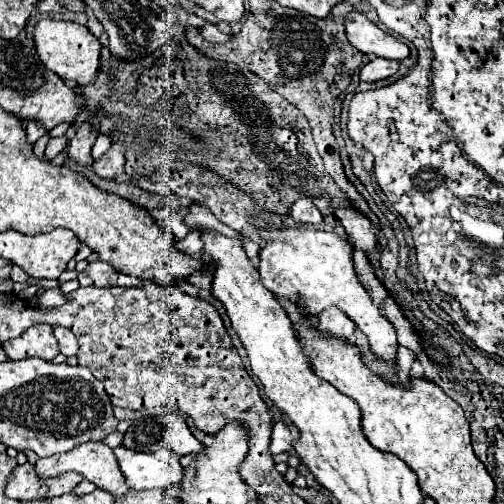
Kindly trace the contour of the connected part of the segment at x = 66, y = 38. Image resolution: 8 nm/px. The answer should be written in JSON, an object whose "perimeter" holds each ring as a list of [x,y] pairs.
{"perimeter":[[[40,20],[34,28],[34,42],[36,52],[42,60],[42,64],[56,72],[62,80],[72,80],[78,86],[94,84],[96,74],[100,70],[100,42],[98,38],[82,24],[76,22],[64,22],[64,20]]]}

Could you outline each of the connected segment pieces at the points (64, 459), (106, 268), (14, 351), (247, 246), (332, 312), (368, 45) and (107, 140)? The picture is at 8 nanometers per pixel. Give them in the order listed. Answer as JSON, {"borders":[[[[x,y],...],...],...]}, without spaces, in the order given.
{"borders":[[[[88,442],[88,444],[80,444],[76,448],[72,448],[70,452],[66,454],[54,454],[54,456],[48,456],[48,458],[40,458],[36,464],[34,464],[34,470],[39,476],[40,480],[47,478],[54,478],[58,474],[64,474],[64,472],[80,472],[86,480],[94,482],[98,488],[110,492],[112,496],[118,496],[120,494],[126,494],[130,488],[128,484],[124,482],[124,476],[120,474],[120,468],[116,466],[116,456],[114,452],[104,446],[104,442]]],[[[100,260],[88,264],[88,268],[78,274],[78,282],[80,286],[126,286],[126,288],[142,284],[142,280],[138,280],[136,276],[120,274],[112,270],[108,262],[100,262]]],[[[36,324],[28,328],[18,338],[4,342],[2,348],[10,360],[24,360],[32,356],[38,356],[42,360],[52,360],[56,354],[60,354],[58,342],[48,324]]],[[[240,234],[240,239],[243,243],[244,250],[250,259],[250,261],[253,263],[254,266],[258,266],[259,263],[259,252],[260,247],[258,244],[250,240],[246,235]]],[[[336,306],[324,308],[322,314],[318,314],[318,326],[324,332],[332,332],[332,334],[344,336],[344,338],[350,338],[354,334],[354,322],[350,322],[346,318],[346,314],[342,314],[342,310]]],[[[350,12],[346,16],[346,36],[354,48],[358,48],[362,54],[368,56],[380,56],[400,62],[410,54],[404,42],[380,30],[374,22],[370,22],[364,14],[358,12]]],[[[98,134],[98,138],[96,138],[96,144],[94,144],[94,148],[92,148],[92,158],[94,160],[98,160],[106,150],[108,150],[108,146],[112,144],[112,138],[108,136],[108,134]]]]}

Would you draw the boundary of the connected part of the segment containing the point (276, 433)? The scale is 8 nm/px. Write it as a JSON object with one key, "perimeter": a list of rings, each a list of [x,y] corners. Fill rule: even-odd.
{"perimeter":[[[278,418],[272,430],[272,444],[270,444],[270,452],[272,454],[280,454],[280,452],[292,452],[292,442],[296,440],[298,430],[294,428],[292,422]]]}

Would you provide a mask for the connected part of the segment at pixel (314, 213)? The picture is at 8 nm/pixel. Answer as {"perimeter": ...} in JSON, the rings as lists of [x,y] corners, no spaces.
{"perimeter":[[[300,198],[292,204],[290,208],[290,216],[296,220],[296,222],[306,222],[306,224],[314,224],[314,226],[320,226],[324,220],[322,220],[322,214],[318,212],[318,208],[312,204],[312,200],[308,198]]]}

